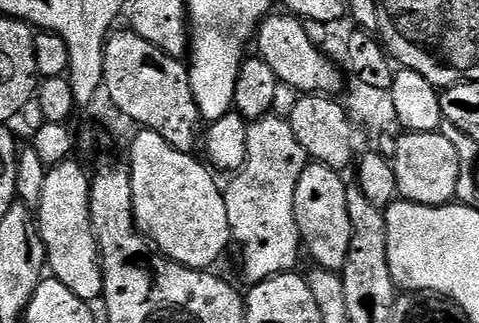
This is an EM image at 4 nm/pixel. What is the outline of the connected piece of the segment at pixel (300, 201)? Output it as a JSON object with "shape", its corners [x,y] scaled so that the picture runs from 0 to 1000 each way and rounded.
{"shape":[[[647,498],[633,536],[624,536],[624,573],[616,573],[616,684],[624,697],[635,774],[660,824],[706,845],[724,820],[724,783],[733,771],[724,567],[712,551],[714,533]]]}

